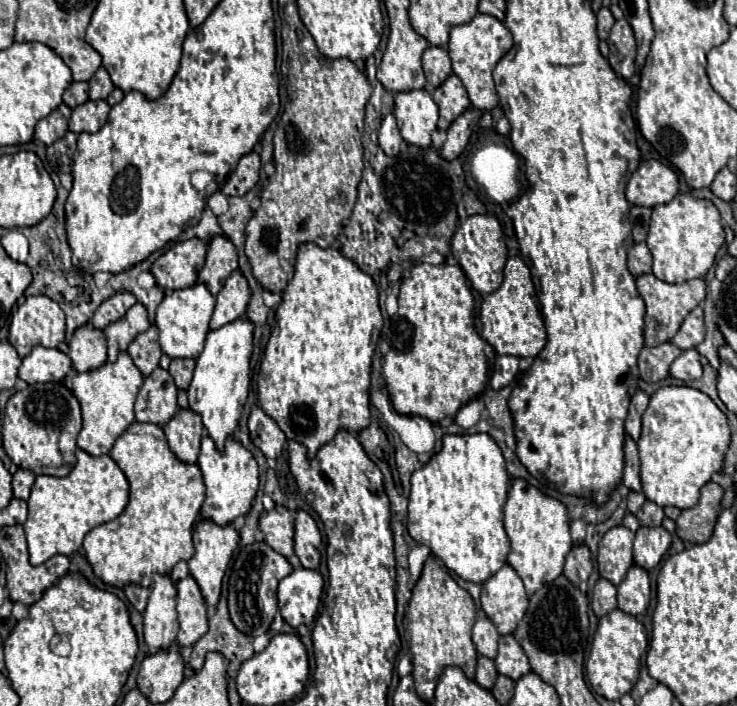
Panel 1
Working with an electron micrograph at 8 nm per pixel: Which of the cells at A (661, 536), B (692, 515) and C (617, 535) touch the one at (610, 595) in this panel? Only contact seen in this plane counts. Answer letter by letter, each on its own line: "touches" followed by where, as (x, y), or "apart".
A: apart
B: apart
C: touches (608, 580)

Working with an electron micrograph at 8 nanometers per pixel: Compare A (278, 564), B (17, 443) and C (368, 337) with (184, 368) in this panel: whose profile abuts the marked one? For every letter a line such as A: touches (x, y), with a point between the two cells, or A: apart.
A: apart
B: apart
C: apart

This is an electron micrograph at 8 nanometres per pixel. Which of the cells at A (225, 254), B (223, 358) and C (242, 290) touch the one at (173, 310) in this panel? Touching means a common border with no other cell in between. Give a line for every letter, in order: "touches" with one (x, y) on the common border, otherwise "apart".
A: touches (207, 286)
B: touches (204, 344)
C: touches (213, 312)

